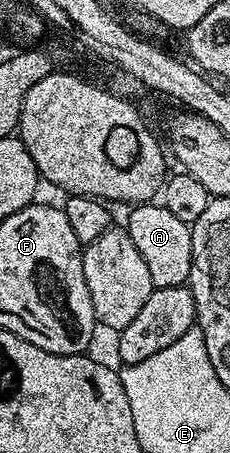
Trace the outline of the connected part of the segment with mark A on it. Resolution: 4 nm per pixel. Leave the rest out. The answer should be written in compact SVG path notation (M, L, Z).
M138 204L131 210L134 211L131 212L130 219L124 222L124 228L128 236L132 236L132 244L136 244L140 251L155 287L172 288L187 285L192 268L191 225L179 217L172 216L163 204Z

